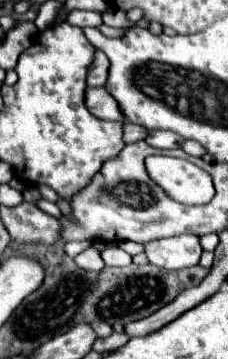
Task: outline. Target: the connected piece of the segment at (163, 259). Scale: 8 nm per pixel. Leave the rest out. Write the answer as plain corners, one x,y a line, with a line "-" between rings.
174,236
174,238
162,238
148,242
144,248
148,260
160,268
166,270
180,270
180,268
190,268
198,264
202,246
198,236

